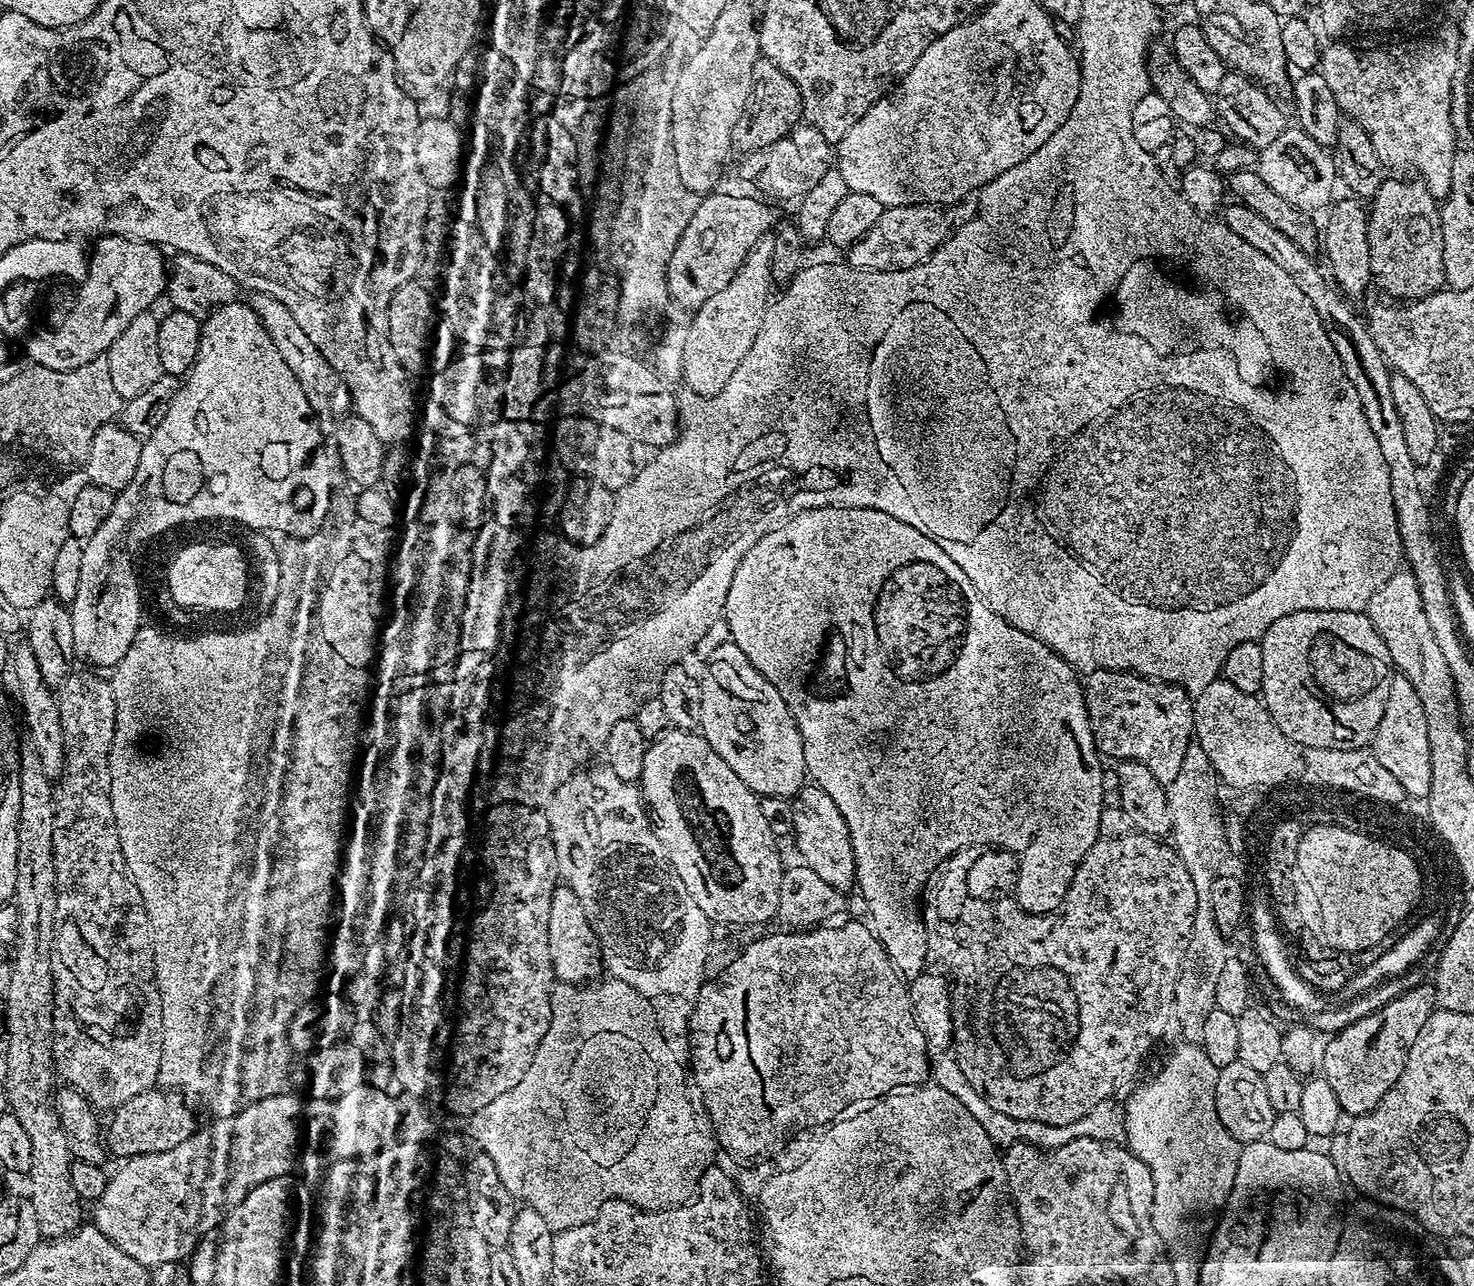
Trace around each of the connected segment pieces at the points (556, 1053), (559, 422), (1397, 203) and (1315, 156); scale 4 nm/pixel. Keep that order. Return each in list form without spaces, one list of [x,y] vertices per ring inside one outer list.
[[[615,978],[580,984],[557,983],[552,989],[550,1026],[546,1030],[546,1038],[542,1038],[534,1054],[534,1062],[530,1062],[530,1070],[526,1070],[524,1077],[518,1081],[518,1086],[513,1086],[512,1089],[506,1090],[506,1094],[494,1098],[494,1102],[482,1106],[482,1110],[474,1110],[474,1114],[469,1116],[448,1118],[444,1124],[444,1133],[440,1136],[439,1147],[448,1155],[457,1158],[464,1158],[469,1154],[490,1158],[506,1190],[510,1190],[510,1194],[521,1205],[538,1210],[540,1217],[555,1233],[570,1230],[570,1226],[582,1226],[582,1222],[590,1222],[598,1214],[602,1202],[625,1200],[634,1206],[649,1210],[665,1207],[664,1184],[668,1188],[684,1188],[691,1180],[692,1183],[699,1181],[700,1175],[707,1168],[713,1167],[718,1156],[718,1148],[713,1137],[707,1131],[704,1133],[696,1121],[696,1112],[692,1109],[691,1098],[688,1097],[688,1084],[684,1081],[686,1068],[680,1064],[683,1064],[681,1057],[676,1056],[674,1050],[670,1050],[670,1046],[666,1046],[662,1030],[658,1030],[658,1018],[652,1009],[651,999],[634,990],[634,986],[626,986],[626,982]]]
[[[566,416],[557,419],[555,424],[554,451],[557,460],[569,473],[592,477],[602,486],[613,490],[627,489],[633,483],[638,463],[632,457],[634,445],[626,438],[626,434],[618,434],[618,430],[610,430],[610,426],[602,426],[581,416]]]
[[[1419,178],[1382,181],[1370,202],[1368,237],[1375,287],[1396,302],[1421,300],[1445,287],[1442,266],[1441,205]]]
[[[1298,126],[1285,127],[1284,132],[1278,134],[1274,142],[1270,142],[1270,146],[1259,149],[1254,169],[1261,176],[1262,181],[1274,190],[1275,194],[1284,198],[1286,202],[1290,202],[1290,206],[1309,214],[1316,214],[1319,208],[1327,209],[1334,200],[1332,191],[1338,188],[1337,157],[1329,149],[1316,142],[1314,138],[1310,138],[1310,134],[1306,134]]]

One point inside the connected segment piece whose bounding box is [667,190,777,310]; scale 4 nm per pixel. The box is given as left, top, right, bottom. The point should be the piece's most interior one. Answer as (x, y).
(723, 230)

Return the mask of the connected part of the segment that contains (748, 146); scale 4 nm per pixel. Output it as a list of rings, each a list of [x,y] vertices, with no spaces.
[[[760,58],[753,71],[753,78],[748,105],[733,132],[735,147],[744,154],[765,150],[778,142],[801,123],[804,115],[804,99],[798,86],[774,62]]]

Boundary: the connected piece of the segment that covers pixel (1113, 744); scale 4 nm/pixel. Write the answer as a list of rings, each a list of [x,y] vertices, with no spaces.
[[[1095,668],[1083,677],[1084,705],[1093,729],[1098,730],[1098,744],[1103,755],[1116,756],[1117,761],[1137,760],[1158,778],[1158,782],[1167,785],[1178,778],[1182,762],[1186,762],[1188,747],[1194,743],[1196,730],[1196,709],[1193,697],[1179,684],[1169,684],[1167,680],[1154,680],[1150,676],[1139,676],[1137,672]]]

